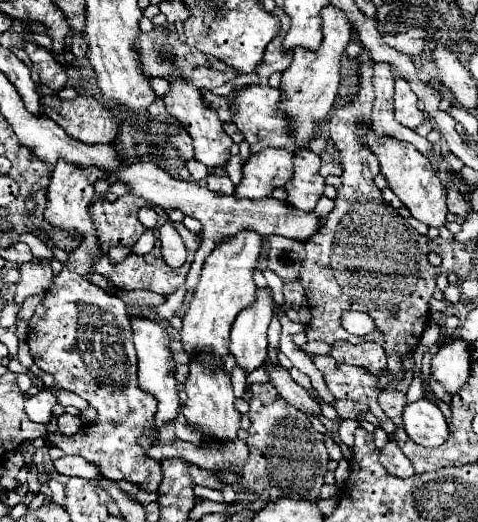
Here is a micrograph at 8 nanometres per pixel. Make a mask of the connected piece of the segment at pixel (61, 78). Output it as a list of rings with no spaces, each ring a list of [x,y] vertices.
[[[31,46],[31,62],[41,78],[41,84],[49,86],[51,90],[59,92],[67,86],[67,72],[59,62],[53,62],[53,56],[49,54],[49,50],[41,48],[41,46]]]

